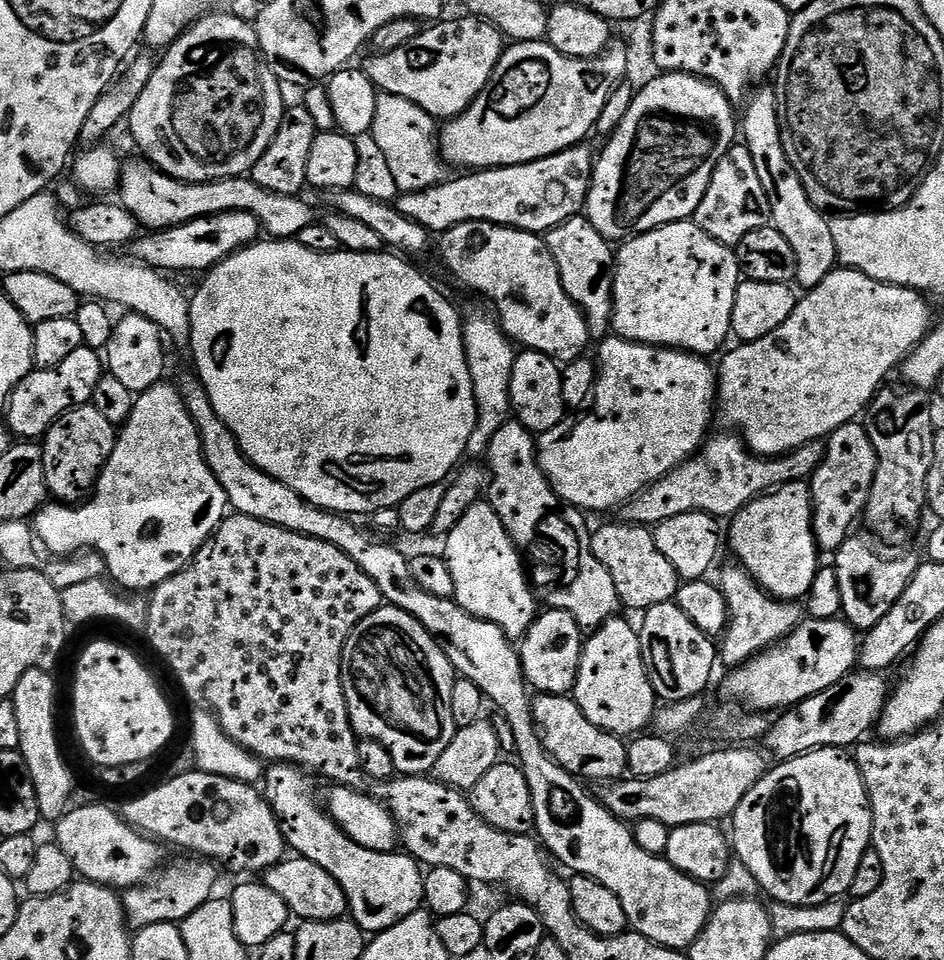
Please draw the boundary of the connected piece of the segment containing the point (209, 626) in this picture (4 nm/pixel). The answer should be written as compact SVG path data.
M228 514L221 519L216 531L210 539L197 548L192 555L192 561L182 569L174 572L170 578L163 580L157 588L151 589L147 597L148 623L146 633L152 648L172 667L178 683L184 687L184 692L192 700L204 699L222 730L238 746L242 746L248 752L260 757L264 762L278 764L294 764L309 773L321 772L326 779L332 780L333 785L344 786L349 783L348 772L356 772L356 746L358 737L352 729L350 714L346 706L346 698L342 690L342 670L340 659L344 653L344 644L352 629L362 622L372 612L377 612L382 607L382 597L378 586L364 571L354 563L338 546L330 546L330 542L315 540L309 536L303 536L290 530L282 530L273 524L262 522L258 518Z

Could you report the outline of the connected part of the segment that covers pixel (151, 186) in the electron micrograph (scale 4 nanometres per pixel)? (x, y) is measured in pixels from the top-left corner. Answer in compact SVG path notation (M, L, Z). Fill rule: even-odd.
M137 158L120 169L118 198L124 208L143 229L164 231L200 217L216 216L218 213L246 212L258 218L261 229L273 239L295 239L306 227L317 223L320 216L316 209L301 197L276 195L258 186L251 178L232 177L210 183L187 184L160 171L159 168Z

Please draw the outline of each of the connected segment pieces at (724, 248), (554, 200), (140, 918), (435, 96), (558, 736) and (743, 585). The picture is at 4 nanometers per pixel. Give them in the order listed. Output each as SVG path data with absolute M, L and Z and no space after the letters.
M691 219L679 220L673 224L663 224L649 232L643 232L641 236L634 236L619 245L614 256L614 275L612 277L612 327L615 335L623 340L637 340L640 344L650 344L657 348L678 348L686 352L695 352L697 356L711 357L711 352L719 353L727 340L730 340L732 330L732 315L734 314L734 298L738 286L742 282L740 263L736 260L735 251L729 245L719 244L706 230L699 228Z
M577 146L575 148L567 148L558 154L550 154L546 158L538 158L534 162L526 162L525 164L515 164L514 166L506 166L505 168L485 168L483 170L472 170L467 174L456 174L451 178L445 178L440 184L430 186L428 189L418 190L417 192L401 192L394 201L394 207L402 213L406 218L410 218L410 222L418 222L418 226L422 226L429 234L443 234L450 231L454 226L462 226L466 222L490 222L491 224L501 224L507 228L517 228L523 232L534 232L537 234L547 234L552 228L557 228L562 222L566 222L571 216L581 215L585 211L588 203L588 187L592 185L592 170L594 167L594 152L584 148L588 146Z
M184 858L169 868L161 867L151 878L133 888L125 888L122 892L124 902L124 919L129 929L139 930L146 926L159 924L179 925L198 906L213 899L216 888L217 865L207 858Z
M464 14L461 20L444 18L425 27L414 39L406 42L406 46L398 50L369 55L366 71L380 92L398 94L414 102L414 106L422 106L422 110L436 117L437 121L447 122L453 120L455 116L461 116L472 105L474 98L482 94L482 90L488 85L498 66L505 47L506 38L489 20L481 20L479 16Z
M537 695L532 702L532 719L543 739L544 751L570 775L584 782L611 782L628 772L628 744L621 737L594 726L571 695Z
M742 567L722 569L718 587L728 607L728 625L724 628L724 635L718 644L718 660L723 667L725 664L725 669L739 668L746 661L753 660L756 655L771 648L779 640L785 640L801 622L802 608L799 603L775 600Z

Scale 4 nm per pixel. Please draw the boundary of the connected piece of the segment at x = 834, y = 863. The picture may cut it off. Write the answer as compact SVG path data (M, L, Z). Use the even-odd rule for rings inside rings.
M816 748L813 752L795 756L792 760L785 760L769 767L763 778L752 787L750 794L742 798L738 810L730 818L731 824L730 844L734 849L735 859L744 864L746 870L750 870L750 874L754 874L754 878L760 883L760 892L763 895L773 896L771 899L777 904L789 904L790 906L818 906L822 902L847 897L852 891L854 870L858 870L858 862L862 862L862 854L870 851L872 842L872 810L868 806L868 791L864 785L864 779L855 759L839 748Z

